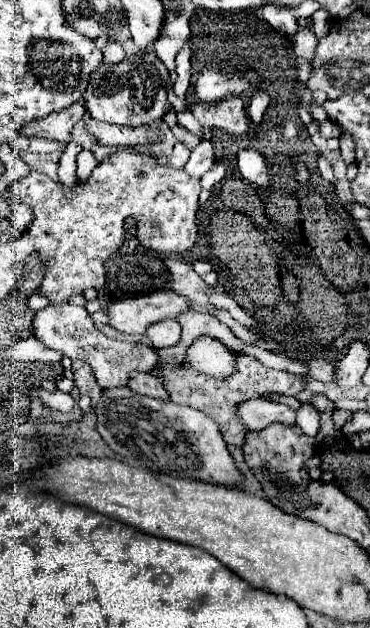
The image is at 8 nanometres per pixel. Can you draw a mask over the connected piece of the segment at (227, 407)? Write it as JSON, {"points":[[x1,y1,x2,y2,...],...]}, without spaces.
{"points":[[246,355,238,357,236,373,228,379,214,379,214,377,204,375,204,373,188,371,186,367,162,369,160,375,162,375,166,391,170,393,170,399,174,403,188,405,192,409,198,409,198,411,206,413,220,427,220,433,224,435,226,443,238,445,238,447,244,445,244,435,246,435,248,429,240,423,240,419,236,419,236,411,234,411,236,403,240,403,244,399,254,399,254,397,260,397,260,395,270,395,270,393,284,393,284,395,296,397,298,391,302,391,302,381,294,373,268,369,260,361,256,361,252,357,246,357]]}

